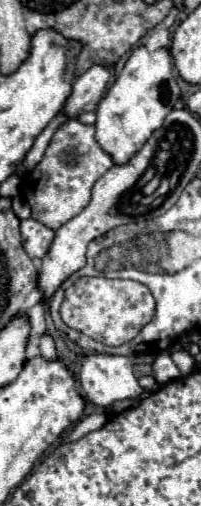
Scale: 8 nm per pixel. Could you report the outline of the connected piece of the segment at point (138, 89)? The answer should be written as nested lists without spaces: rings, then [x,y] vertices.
[[[145,46],[133,50],[125,68],[99,102],[97,114],[97,142],[105,154],[111,156],[113,164],[127,164],[149,140],[149,136],[163,124],[167,114],[179,100],[179,86],[173,74],[171,56],[167,50],[147,50]]]

